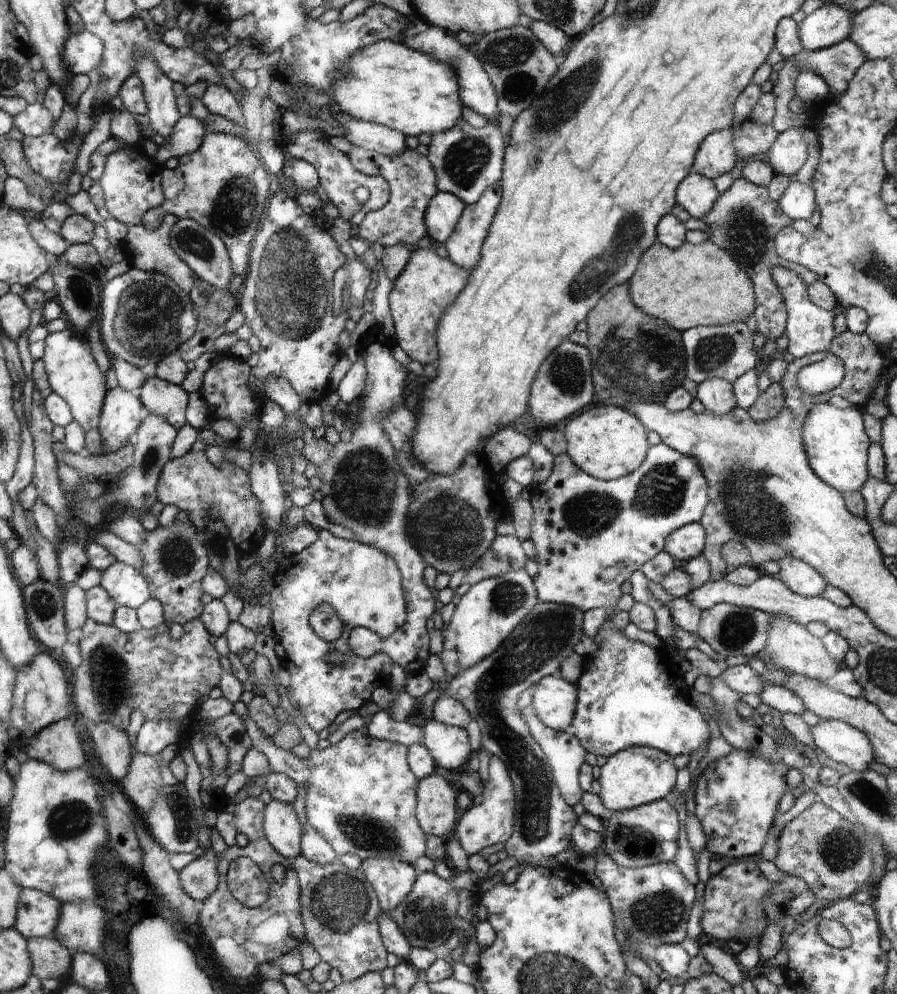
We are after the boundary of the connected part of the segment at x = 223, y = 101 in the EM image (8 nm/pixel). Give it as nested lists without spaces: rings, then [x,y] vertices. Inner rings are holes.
[[[211,84],[202,101],[212,113],[216,113],[245,126],[242,105],[225,85]]]

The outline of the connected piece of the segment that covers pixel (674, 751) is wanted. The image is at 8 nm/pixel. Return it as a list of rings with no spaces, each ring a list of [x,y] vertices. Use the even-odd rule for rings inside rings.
[[[610,619],[599,628],[593,639],[599,644],[599,649],[593,657],[585,659],[582,676],[575,682],[579,696],[575,719],[570,726],[570,731],[581,740],[587,752],[608,758],[625,748],[639,746],[652,747],[670,756],[688,756],[698,750],[698,746],[702,746],[708,738],[708,726],[703,714],[686,702],[682,691],[689,687],[689,679],[678,680],[671,676],[668,665],[660,658],[659,649],[629,639]]]

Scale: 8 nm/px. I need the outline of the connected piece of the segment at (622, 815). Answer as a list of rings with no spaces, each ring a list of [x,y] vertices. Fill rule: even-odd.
[[[657,800],[630,810],[613,812],[606,820],[601,851],[622,867],[645,867],[656,862],[671,863],[678,852],[678,814],[666,802]]]

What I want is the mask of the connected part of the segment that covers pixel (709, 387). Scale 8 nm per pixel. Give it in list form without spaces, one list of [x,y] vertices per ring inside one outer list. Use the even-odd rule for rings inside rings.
[[[722,377],[705,380],[697,386],[698,400],[705,410],[715,415],[725,415],[737,406],[737,397],[733,391],[733,383]]]

